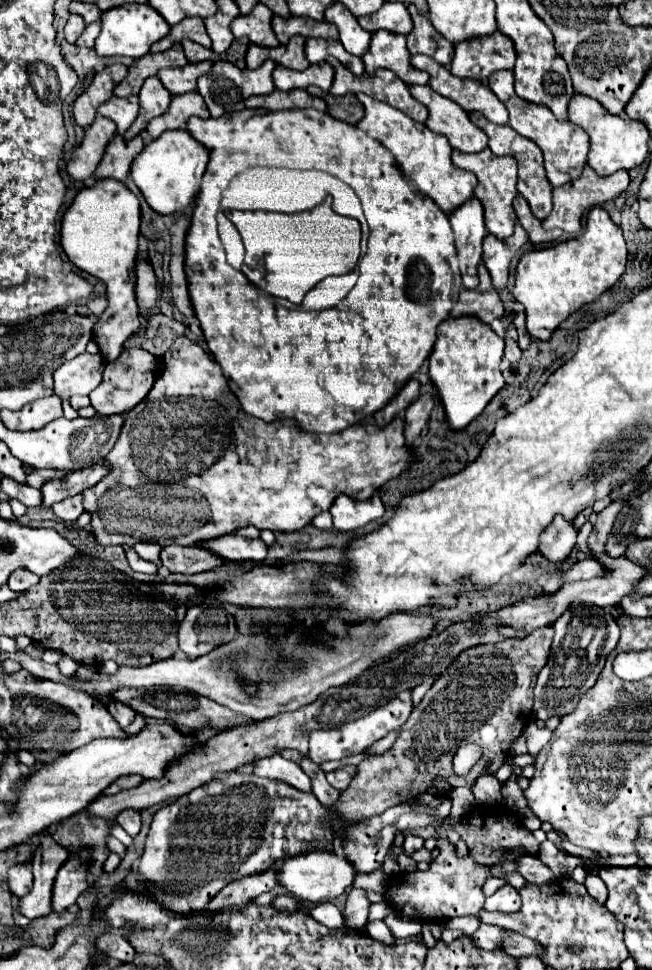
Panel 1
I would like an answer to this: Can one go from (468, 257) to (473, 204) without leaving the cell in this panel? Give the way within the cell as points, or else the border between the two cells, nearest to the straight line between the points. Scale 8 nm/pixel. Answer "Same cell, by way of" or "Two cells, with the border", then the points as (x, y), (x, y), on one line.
Same cell, by way of (460, 247)

